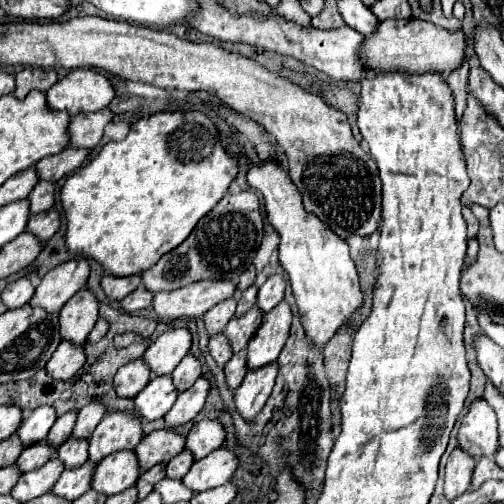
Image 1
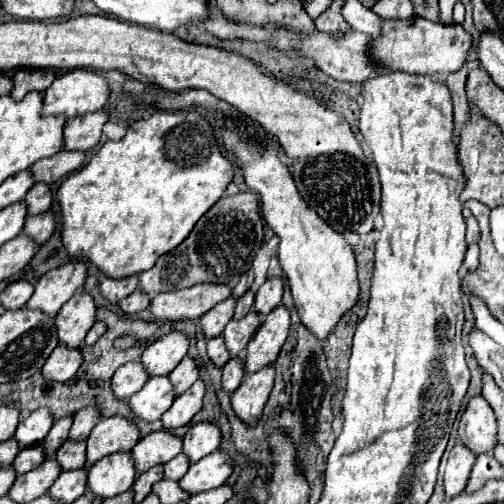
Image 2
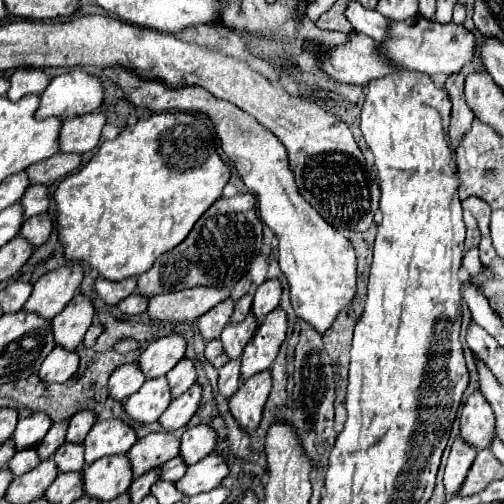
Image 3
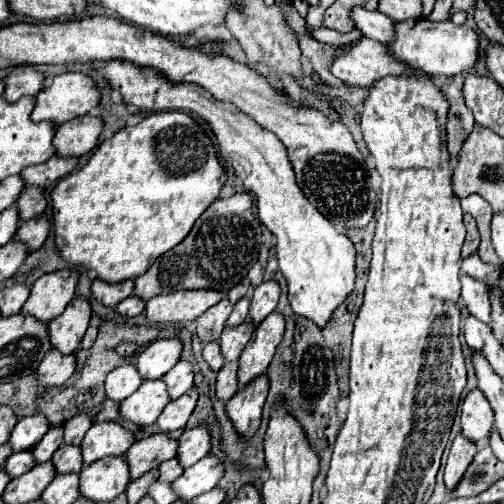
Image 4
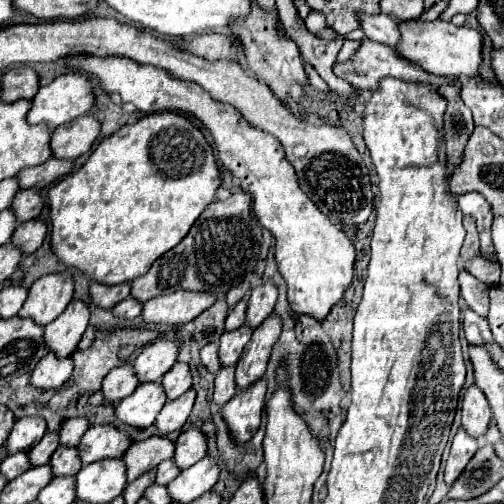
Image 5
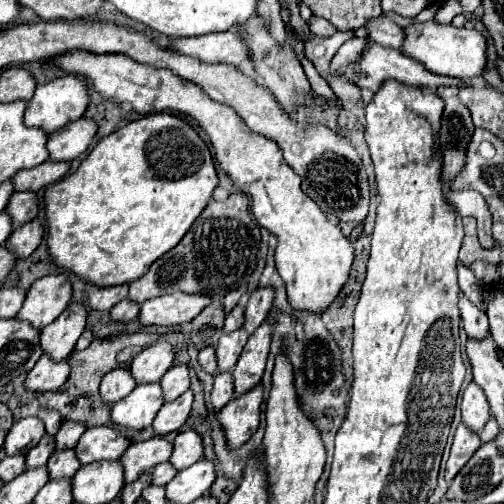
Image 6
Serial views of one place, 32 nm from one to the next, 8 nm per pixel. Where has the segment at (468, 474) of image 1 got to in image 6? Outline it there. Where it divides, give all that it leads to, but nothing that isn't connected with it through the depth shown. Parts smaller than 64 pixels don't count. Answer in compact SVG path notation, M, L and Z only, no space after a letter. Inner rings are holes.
M460 424L456 428L454 434L454 442L452 442L452 450L450 450L450 458L446 462L446 482L450 482L458 470L470 460L470 456L478 450L480 446L480 438L476 432L468 432L468 428L464 428L464 424Z

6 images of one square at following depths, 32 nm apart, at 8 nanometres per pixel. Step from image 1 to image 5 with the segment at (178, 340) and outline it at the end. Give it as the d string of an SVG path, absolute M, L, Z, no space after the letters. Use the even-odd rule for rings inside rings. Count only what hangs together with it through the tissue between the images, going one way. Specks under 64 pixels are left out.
M156 340L148 344L134 358L134 372L140 382L160 380L174 364L178 356L178 344L170 340Z

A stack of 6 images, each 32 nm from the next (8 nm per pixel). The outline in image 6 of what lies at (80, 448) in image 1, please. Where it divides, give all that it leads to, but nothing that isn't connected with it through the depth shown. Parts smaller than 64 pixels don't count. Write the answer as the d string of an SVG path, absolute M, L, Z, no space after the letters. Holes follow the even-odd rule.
M56 450L56 452L50 456L46 468L48 468L50 480L72 478L74 472L80 468L80 462L76 460L74 450Z

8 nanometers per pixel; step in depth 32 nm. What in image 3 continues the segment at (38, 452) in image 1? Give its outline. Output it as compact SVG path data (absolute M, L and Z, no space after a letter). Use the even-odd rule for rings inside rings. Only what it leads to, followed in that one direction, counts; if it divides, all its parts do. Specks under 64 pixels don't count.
M28 448L28 450L22 450L22 452L16 452L12 456L12 460L8 462L8 470L14 474L14 476L22 476L26 472L30 472L32 468L36 468L40 464L38 456L36 456L36 450L34 448Z

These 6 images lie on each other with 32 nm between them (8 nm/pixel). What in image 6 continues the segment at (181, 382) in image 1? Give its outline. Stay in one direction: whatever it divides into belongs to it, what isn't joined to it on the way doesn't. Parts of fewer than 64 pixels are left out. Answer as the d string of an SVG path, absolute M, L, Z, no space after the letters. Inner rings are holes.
M184 364L172 366L160 380L162 392L164 392L164 402L174 402L180 394L184 394L190 388L190 376L188 368Z

